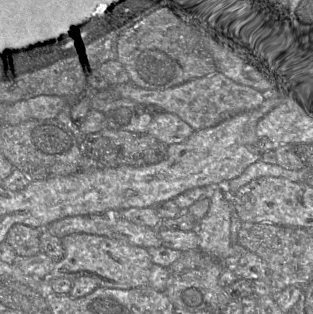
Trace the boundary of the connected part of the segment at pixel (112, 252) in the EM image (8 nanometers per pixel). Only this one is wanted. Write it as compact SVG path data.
M76 233L62 238L64 256L58 260L50 278L75 280L81 276L95 278L100 287L113 289L134 289L148 286L148 276L153 265L147 249L130 245L116 238Z

